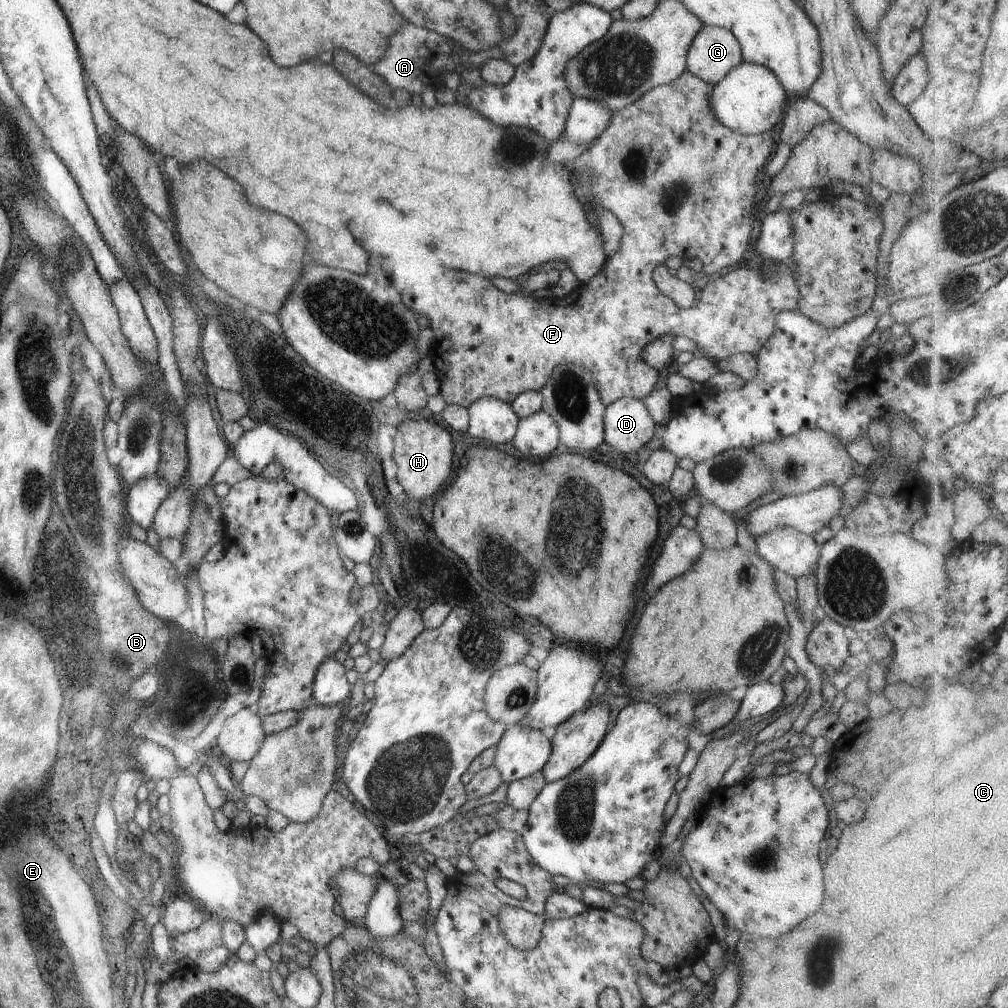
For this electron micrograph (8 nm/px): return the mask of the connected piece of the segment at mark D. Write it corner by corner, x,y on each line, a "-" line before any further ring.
621,397
610,402
604,408
602,421
604,424
604,442
612,446
614,451
635,454
639,447
654,442
653,428
655,424
641,399

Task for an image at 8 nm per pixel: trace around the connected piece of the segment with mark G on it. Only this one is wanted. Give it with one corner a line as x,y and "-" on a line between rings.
703,25
686,52
686,70
714,85
742,61
738,40
723,27

